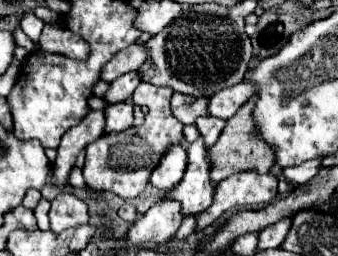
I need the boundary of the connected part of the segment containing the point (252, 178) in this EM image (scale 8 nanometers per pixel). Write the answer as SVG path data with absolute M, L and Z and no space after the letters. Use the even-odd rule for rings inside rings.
M243 170L219 182L213 204L197 216L197 230L213 224L223 212L247 204L269 204L277 196L277 176L257 170Z

